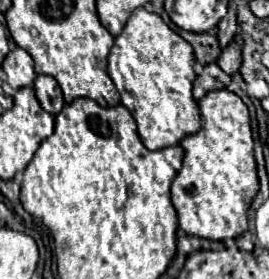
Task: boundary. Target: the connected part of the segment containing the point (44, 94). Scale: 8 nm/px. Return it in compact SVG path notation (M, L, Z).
M37 75L35 83L33 83L33 89L35 89L35 95L37 95L41 107L47 113L57 115L63 109L65 99L63 99L61 87L55 81L55 77L51 77L51 75Z

